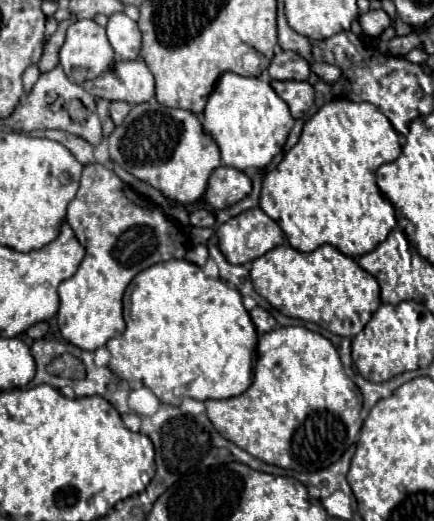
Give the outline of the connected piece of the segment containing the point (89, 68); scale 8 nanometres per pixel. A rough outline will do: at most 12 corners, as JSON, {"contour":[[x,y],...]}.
{"contour":[[93,19],[67,29],[59,61],[83,85],[117,57]]}

